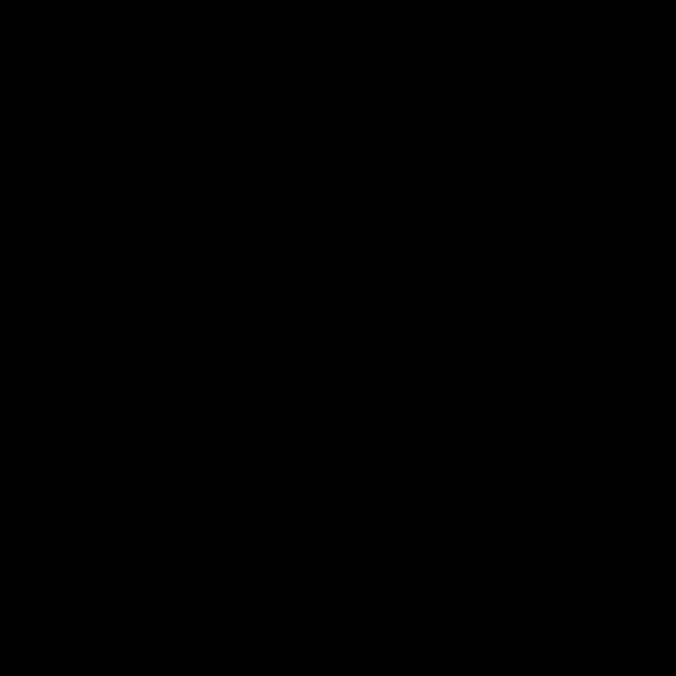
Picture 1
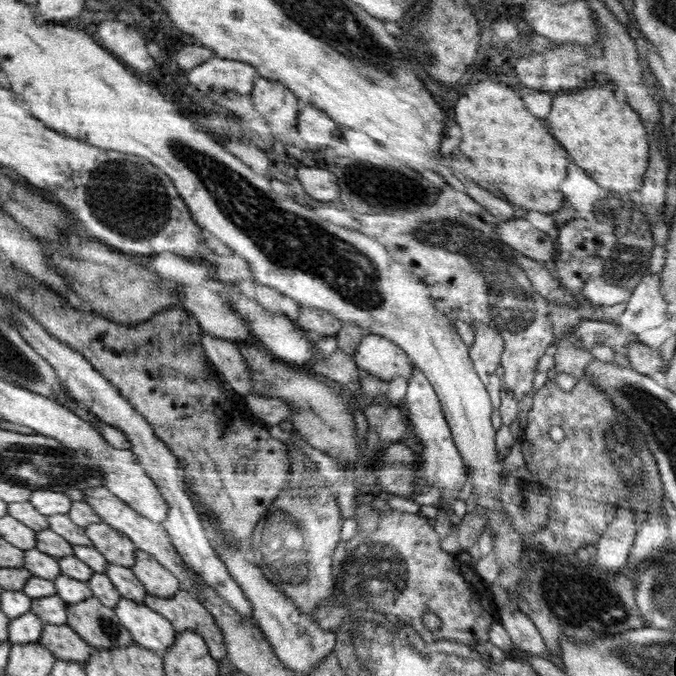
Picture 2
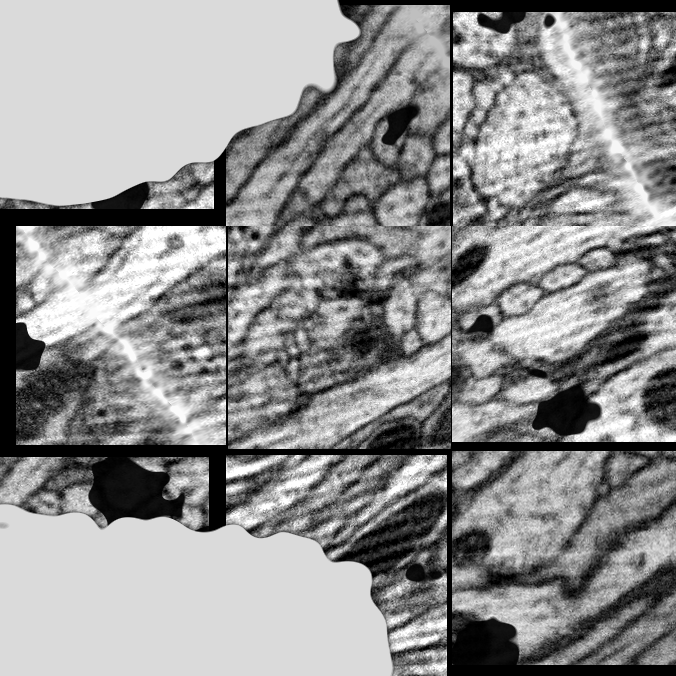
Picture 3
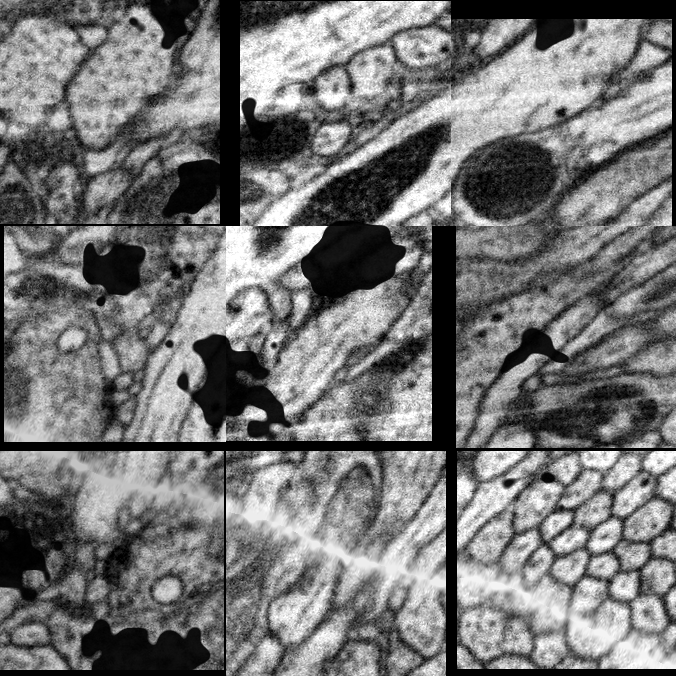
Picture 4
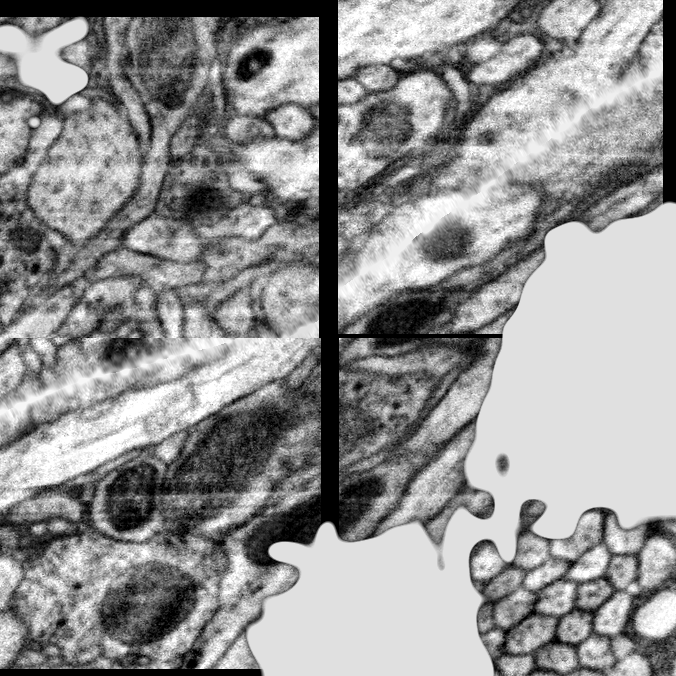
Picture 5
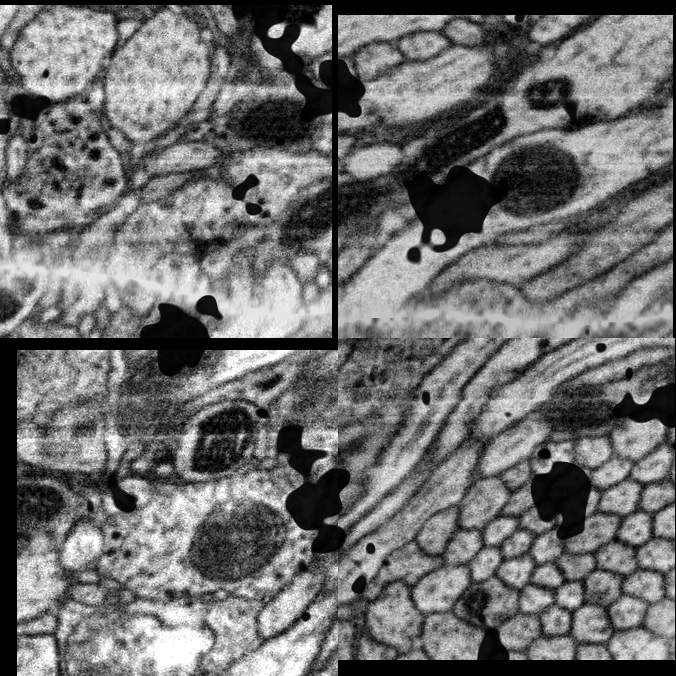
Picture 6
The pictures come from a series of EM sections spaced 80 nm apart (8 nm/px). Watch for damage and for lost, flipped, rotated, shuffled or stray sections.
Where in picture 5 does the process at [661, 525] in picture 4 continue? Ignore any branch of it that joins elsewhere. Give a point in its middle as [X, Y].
[535, 630]

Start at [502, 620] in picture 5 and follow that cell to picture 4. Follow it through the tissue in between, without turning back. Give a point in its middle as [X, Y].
[628, 498]

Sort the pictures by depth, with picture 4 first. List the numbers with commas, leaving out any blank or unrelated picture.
4, 2, 6, 3, 5

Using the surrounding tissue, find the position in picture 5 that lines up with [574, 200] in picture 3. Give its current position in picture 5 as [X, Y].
[131, 236]

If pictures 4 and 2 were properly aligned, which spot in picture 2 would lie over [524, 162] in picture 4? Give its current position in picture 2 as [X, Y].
[115, 181]

